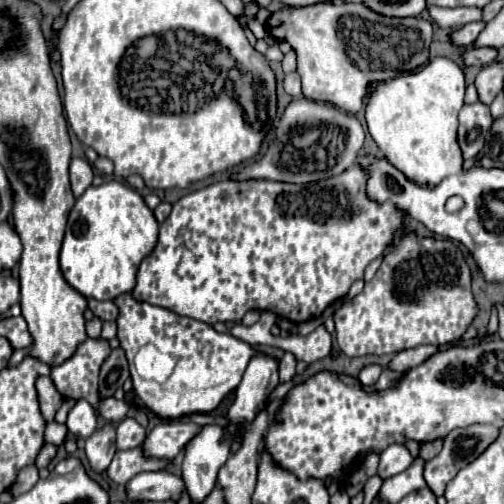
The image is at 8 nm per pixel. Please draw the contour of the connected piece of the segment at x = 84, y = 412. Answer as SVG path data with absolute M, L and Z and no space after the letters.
M77 400L75 406L69 410L67 428L77 438L91 436L95 432L95 428L97 428L97 414L95 414L93 406L89 402L85 402L85 400Z

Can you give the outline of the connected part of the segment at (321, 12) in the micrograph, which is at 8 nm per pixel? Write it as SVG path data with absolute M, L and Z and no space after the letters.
M319 2L313 6L285 6L271 12L269 20L265 22L265 30L277 42L289 42L295 56L297 56L297 72L303 82L303 96L307 100L333 104L345 112L359 112L365 104L365 96L371 82L395 78L401 72L411 72L429 60L427 46L431 44L431 22L411 16L411 18L385 18L375 10L369 10L363 2L359 4L333 4L333 2Z

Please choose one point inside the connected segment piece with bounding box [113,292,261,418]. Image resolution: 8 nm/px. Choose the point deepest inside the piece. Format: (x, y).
(178, 366)

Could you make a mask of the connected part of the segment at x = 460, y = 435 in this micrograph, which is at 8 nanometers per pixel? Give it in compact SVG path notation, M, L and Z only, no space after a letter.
M473 424L451 430L445 436L445 446L439 456L429 460L423 468L423 478L435 496L443 496L447 484L455 474L473 462L497 436L497 424Z

